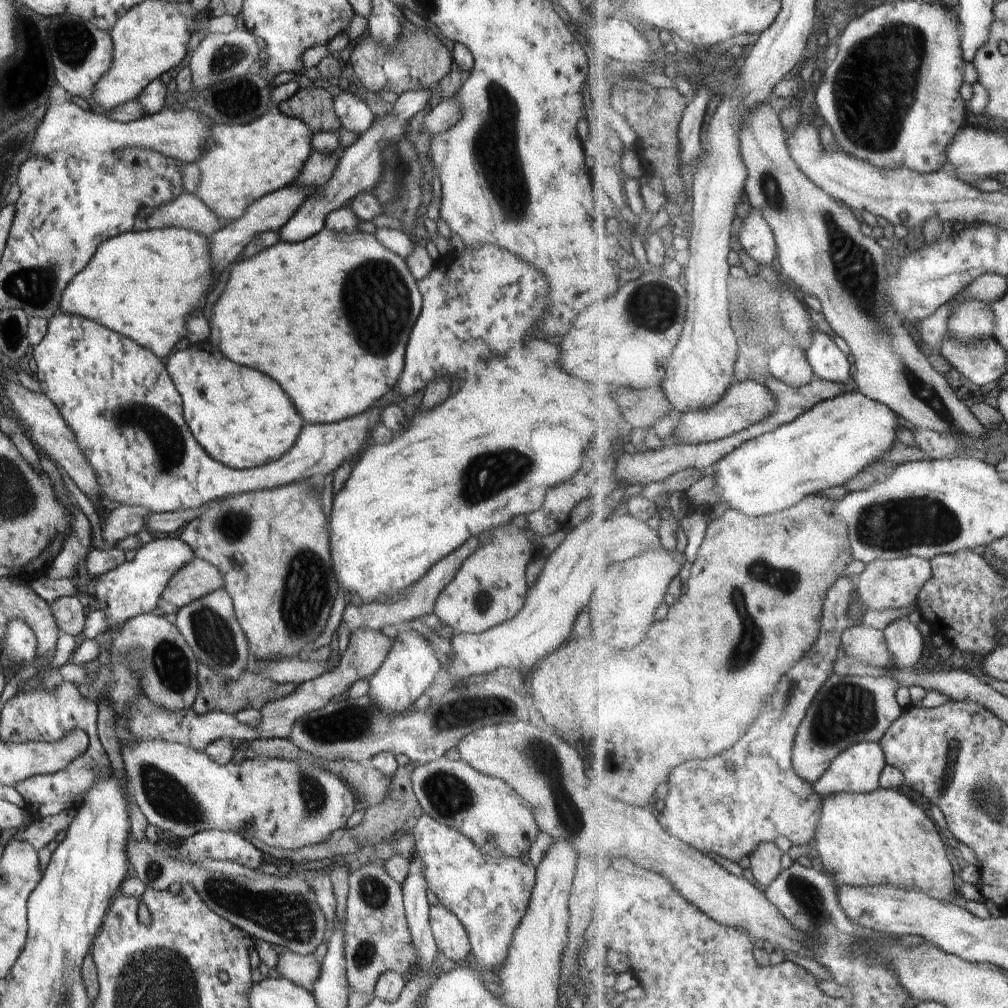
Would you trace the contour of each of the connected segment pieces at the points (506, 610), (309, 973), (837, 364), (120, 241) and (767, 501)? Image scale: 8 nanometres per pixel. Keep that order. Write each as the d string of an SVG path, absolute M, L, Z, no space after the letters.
M508 524L490 529L479 536L480 548L462 563L460 570L456 571L456 576L453 576L452 582L446 585L436 599L433 614L442 624L452 627L456 633L478 634L508 622L522 610L529 589L526 585L526 565L536 557L535 545L524 533L515 525Z
M292 951L280 954L276 967L282 977L309 992L311 992L311 986L318 978L321 969L321 965L315 961L313 954L297 955Z
M816 329L815 339L811 342L808 358L812 368L821 379L833 383L847 383L853 378L850 358L840 345L835 341L833 334L828 334L828 329L823 332Z
M188 229L132 230L105 240L97 248L88 266L64 289L60 309L71 315L82 315L114 332L123 334L148 349L158 358L169 356L176 343L187 335L186 319L197 309L206 308L206 297L214 290L211 252L205 236Z
M860 390L817 404L793 423L748 441L717 463L714 476L721 502L728 504L729 509L757 517L791 509L801 500L828 488L846 486L862 471L882 460L899 443L896 434L900 428L898 415L887 404L866 396Z

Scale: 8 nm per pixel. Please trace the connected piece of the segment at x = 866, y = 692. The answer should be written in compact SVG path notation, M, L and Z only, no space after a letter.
M832 675L799 730L794 762L803 778L816 784L831 770L832 763L852 745L866 741L880 743L895 720L905 713L905 708L896 700L900 686L896 677Z

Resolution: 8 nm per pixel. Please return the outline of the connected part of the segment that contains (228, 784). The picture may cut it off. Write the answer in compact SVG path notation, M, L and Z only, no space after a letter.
M135 738L132 745L122 745L121 755L123 756L124 768L126 770L127 782L130 788L130 794L133 802L136 802L146 816L149 824L157 826L161 833L169 833L171 836L187 839L193 834L202 831L232 831L240 835L249 836L252 839L258 839L275 849L298 850L309 847L328 840L328 837L338 829L346 828L346 821L356 809L361 806L359 799L351 788L334 776L331 772L322 769L317 763L308 759L296 759L295 761L279 759L276 757L257 756L254 759L244 759L241 764L235 764L230 761L228 764L216 764L204 751L194 750L192 747L184 746L178 743L169 743L166 741Z

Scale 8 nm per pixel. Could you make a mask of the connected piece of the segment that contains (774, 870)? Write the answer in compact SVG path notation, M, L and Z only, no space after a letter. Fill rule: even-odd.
M764 841L750 856L753 874L758 882L770 886L782 874L782 854L775 841Z

